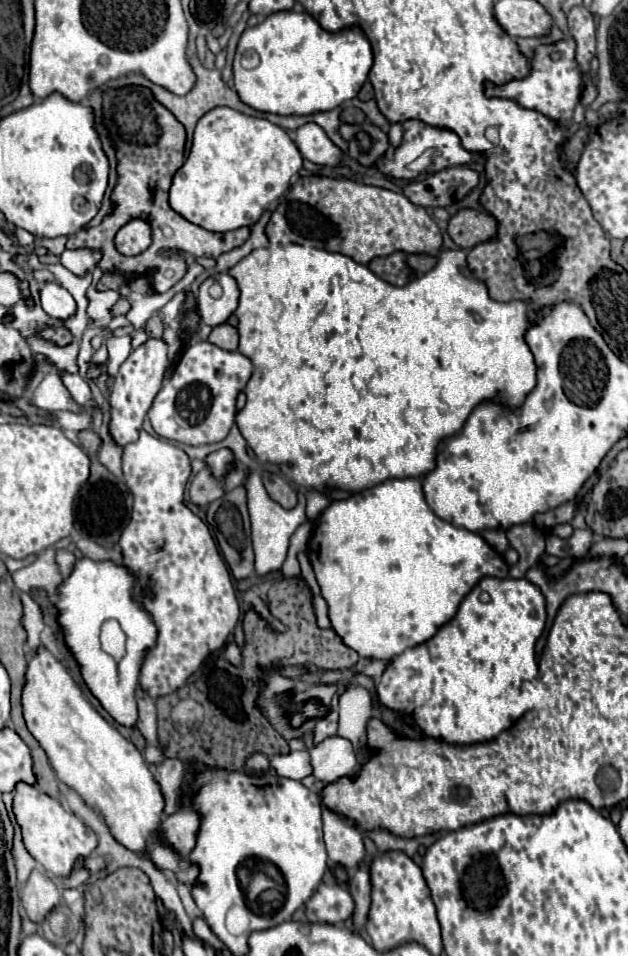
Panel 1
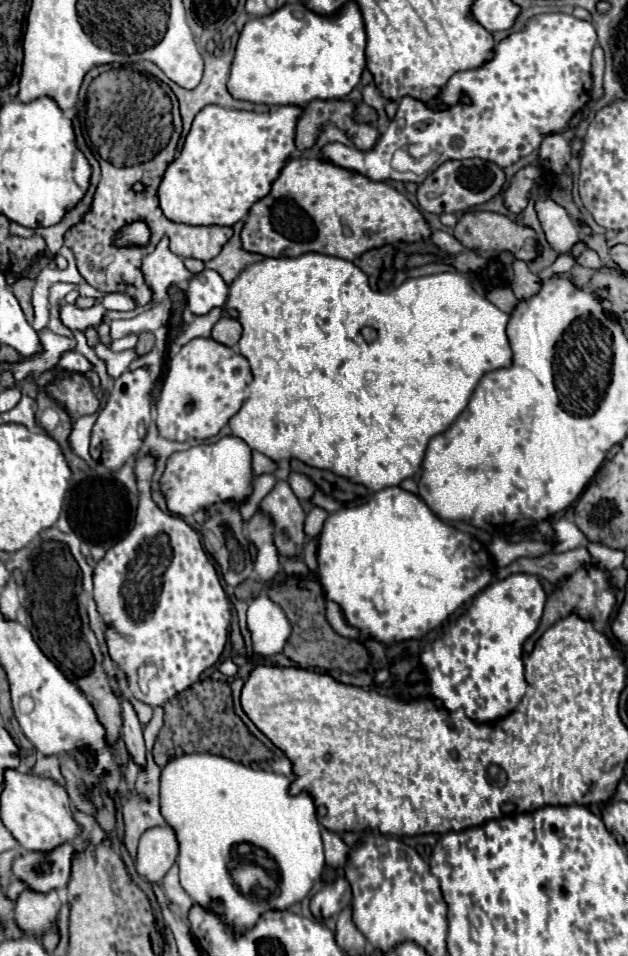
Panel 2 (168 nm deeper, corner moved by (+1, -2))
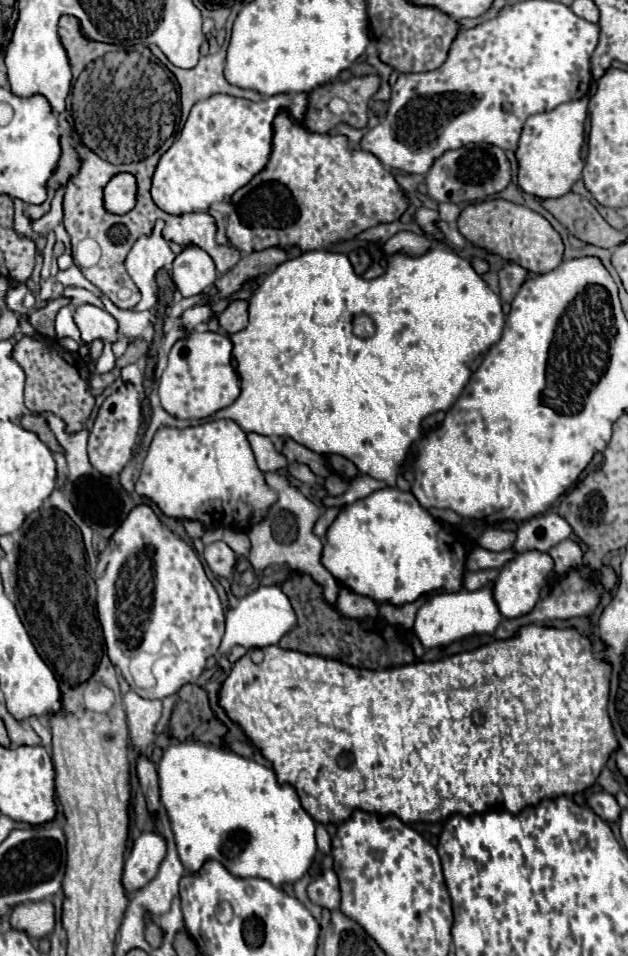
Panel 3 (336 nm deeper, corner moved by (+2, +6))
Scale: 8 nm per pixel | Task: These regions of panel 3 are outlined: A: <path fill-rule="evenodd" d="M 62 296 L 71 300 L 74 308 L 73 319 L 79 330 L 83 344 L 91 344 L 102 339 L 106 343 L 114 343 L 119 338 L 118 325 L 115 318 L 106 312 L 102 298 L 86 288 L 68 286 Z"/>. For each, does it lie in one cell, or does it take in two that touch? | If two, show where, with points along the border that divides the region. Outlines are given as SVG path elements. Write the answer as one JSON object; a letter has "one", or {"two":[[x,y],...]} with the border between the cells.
{"A":{"two":[[74,308],[80,303],[93,303],[103,309]]}}

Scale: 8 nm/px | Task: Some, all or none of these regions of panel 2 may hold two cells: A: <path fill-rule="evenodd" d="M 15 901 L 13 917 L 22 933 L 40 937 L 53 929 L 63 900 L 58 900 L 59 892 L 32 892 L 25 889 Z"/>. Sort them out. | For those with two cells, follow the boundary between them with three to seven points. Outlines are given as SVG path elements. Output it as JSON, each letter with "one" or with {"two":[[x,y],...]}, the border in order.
{"A":"one"}

